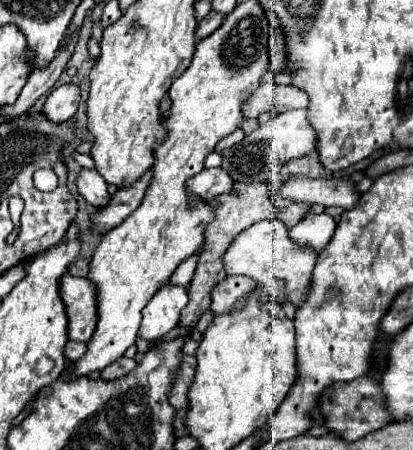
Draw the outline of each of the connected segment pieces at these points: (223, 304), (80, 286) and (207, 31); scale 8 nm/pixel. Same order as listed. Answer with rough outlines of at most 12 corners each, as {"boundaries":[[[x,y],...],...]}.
{"boundaries":[[[225,277],[213,289],[211,311],[231,313],[255,289],[249,277]],[[61,277],[69,339],[89,341],[97,325],[93,283]],[[209,11],[199,23],[197,37],[209,37],[227,15]]]}

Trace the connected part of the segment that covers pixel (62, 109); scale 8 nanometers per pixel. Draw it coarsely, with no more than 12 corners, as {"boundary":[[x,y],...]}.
{"boundary":[[73,83],[51,91],[41,113],[49,121],[69,121],[79,107]]}

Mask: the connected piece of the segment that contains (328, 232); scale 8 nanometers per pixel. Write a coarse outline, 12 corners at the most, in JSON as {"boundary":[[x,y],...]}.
{"boundary":[[307,215],[289,237],[321,253],[335,231],[333,217]]}

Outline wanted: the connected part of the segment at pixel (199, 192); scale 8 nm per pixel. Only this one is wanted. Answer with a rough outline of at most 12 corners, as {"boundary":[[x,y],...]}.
{"boundary":[[203,169],[187,181],[187,195],[211,203],[233,191],[225,169]]}

